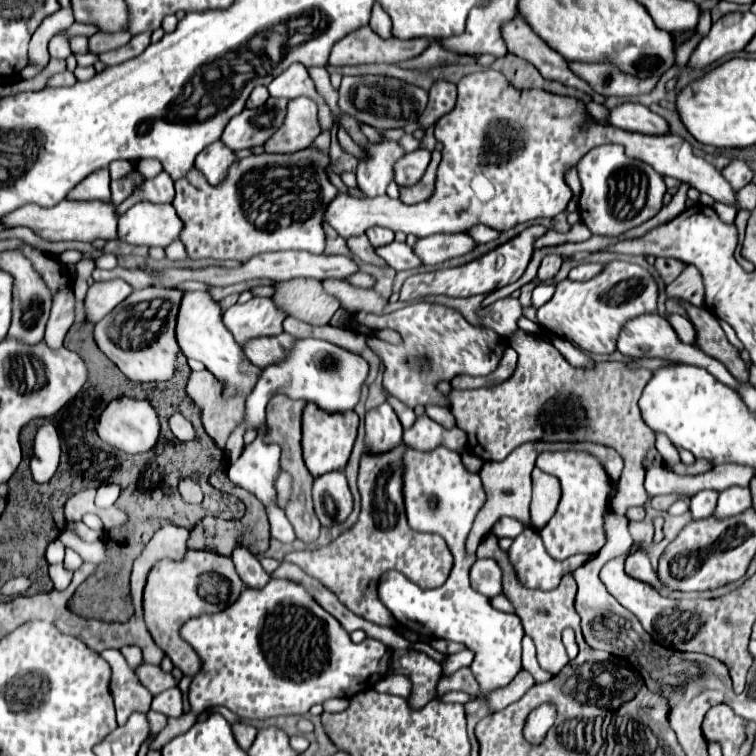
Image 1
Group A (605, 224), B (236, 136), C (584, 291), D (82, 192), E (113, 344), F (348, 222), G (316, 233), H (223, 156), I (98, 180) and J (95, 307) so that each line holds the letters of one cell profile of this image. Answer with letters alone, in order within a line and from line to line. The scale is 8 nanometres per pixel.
A
B
C
D I
E
F
G
H
J

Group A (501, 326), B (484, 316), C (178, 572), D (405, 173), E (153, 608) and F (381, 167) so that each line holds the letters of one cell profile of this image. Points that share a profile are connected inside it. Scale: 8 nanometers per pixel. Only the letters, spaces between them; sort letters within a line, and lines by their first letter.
A B
C E
D
F

